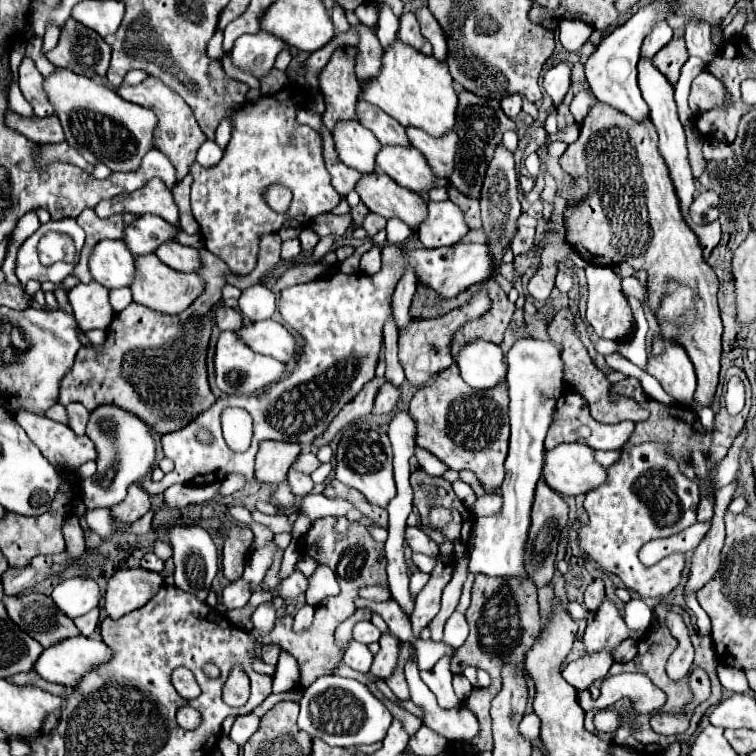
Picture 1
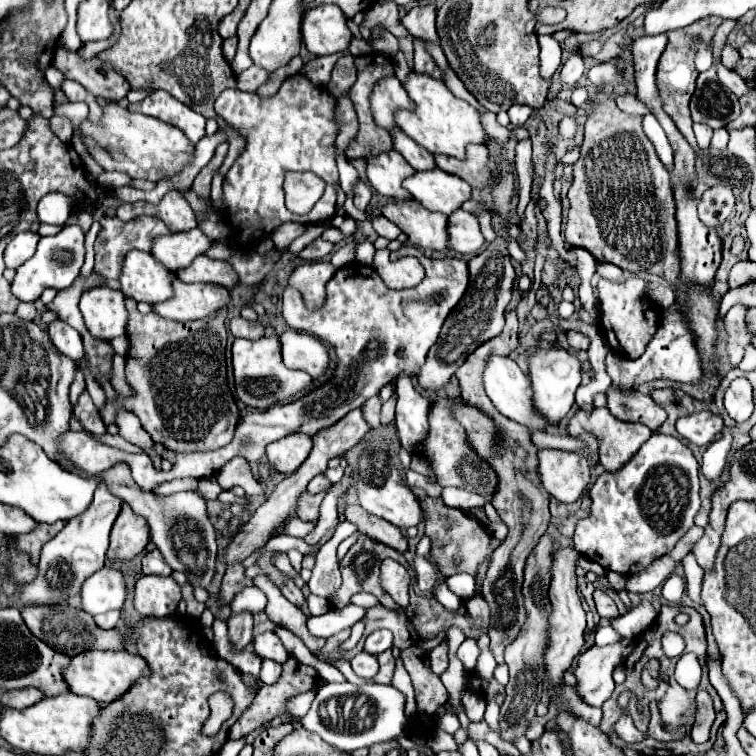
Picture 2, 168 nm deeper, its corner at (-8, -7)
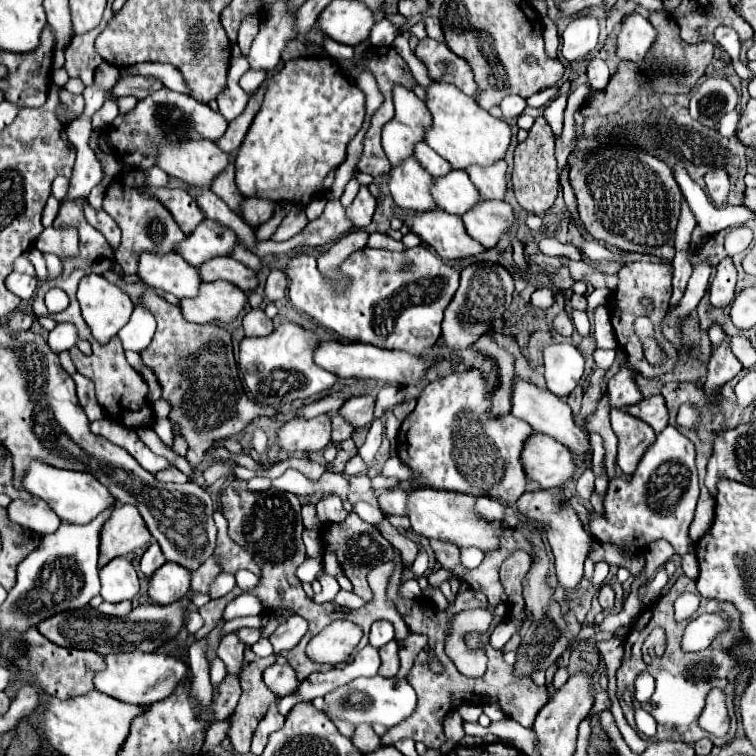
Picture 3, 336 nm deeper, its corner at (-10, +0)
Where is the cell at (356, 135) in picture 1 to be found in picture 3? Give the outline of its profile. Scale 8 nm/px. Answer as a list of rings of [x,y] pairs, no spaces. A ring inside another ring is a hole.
[[[408,157],[400,165],[392,167],[392,171],[388,173],[388,187],[392,199],[402,209],[436,209],[436,203],[430,195],[430,183],[432,175],[414,157]]]

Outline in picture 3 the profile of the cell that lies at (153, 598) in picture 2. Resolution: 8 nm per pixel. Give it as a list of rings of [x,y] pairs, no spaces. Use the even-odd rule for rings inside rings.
[[[164,563],[148,583],[148,595],[152,603],[158,605],[170,605],[174,601],[180,601],[182,595],[190,591],[190,571],[182,565]]]

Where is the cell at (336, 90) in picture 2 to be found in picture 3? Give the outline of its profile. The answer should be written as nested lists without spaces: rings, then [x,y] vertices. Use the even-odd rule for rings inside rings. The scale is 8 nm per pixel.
[[[324,39],[324,49],[326,53],[334,59],[334,61],[346,61],[346,59],[354,59],[354,47],[348,45],[340,45],[336,41]]]

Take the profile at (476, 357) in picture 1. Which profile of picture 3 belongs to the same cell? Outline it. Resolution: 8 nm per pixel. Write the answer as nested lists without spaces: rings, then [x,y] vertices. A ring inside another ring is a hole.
[[[514,377],[514,385],[512,385],[512,415],[518,419],[524,419],[526,423],[530,423],[538,433],[550,435],[556,441],[560,441],[564,447],[568,447],[572,453],[582,455],[586,459],[586,455],[590,453],[590,441],[588,437],[576,427],[574,419],[572,419],[572,409],[568,407],[568,403],[564,399],[558,399],[554,393],[550,393],[548,389],[540,389],[538,385],[534,385],[532,381],[526,381],[522,377]]]

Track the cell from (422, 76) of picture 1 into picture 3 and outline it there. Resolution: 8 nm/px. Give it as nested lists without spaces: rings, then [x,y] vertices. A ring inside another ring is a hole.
[[[434,81],[430,87],[426,87],[426,107],[432,113],[432,125],[424,133],[424,141],[454,169],[466,169],[472,163],[492,165],[494,161],[504,157],[512,135],[508,123],[502,119],[494,119],[456,85]]]

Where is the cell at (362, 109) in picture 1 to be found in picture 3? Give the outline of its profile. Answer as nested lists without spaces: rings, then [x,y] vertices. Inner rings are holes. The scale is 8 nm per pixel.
[[[420,141],[416,147],[414,147],[414,157],[420,161],[420,165],[432,175],[432,177],[440,177],[440,175],[446,175],[452,167],[450,163],[440,157],[434,149],[430,149],[424,141]]]

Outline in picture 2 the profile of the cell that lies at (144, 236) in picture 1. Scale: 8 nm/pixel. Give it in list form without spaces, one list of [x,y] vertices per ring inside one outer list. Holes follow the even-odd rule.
[[[200,228],[188,232],[174,232],[168,236],[160,236],[154,240],[152,254],[164,262],[166,268],[180,270],[188,268],[194,258],[206,254],[212,248],[214,240],[210,240]]]

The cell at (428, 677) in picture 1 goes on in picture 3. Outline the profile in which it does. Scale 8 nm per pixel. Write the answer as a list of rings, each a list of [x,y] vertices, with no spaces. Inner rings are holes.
[[[450,713],[450,715],[446,717],[446,721],[444,721],[444,735],[446,735],[450,741],[456,741],[456,743],[458,743],[458,741],[464,737],[462,723],[464,723],[464,719],[462,719],[460,715]]]

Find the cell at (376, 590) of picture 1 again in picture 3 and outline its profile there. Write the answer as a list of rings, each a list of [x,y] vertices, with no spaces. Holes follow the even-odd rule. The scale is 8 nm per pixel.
[[[340,591],[334,599],[334,603],[338,607],[346,607],[346,609],[358,609],[358,607],[364,607],[366,601],[362,601],[362,597],[358,597],[356,593],[350,593],[350,591]]]

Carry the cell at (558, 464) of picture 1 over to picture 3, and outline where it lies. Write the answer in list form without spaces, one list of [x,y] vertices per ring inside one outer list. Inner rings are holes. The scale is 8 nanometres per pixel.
[[[534,433],[530,441],[524,443],[522,465],[526,475],[542,489],[564,487],[576,471],[574,453],[570,453],[562,443],[554,441],[550,435],[542,433]]]

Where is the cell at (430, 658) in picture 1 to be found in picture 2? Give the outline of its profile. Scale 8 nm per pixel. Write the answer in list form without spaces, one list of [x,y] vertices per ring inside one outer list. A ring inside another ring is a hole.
[[[466,638],[460,648],[458,648],[458,658],[462,660],[464,668],[468,672],[472,672],[476,668],[476,662],[478,662],[478,656],[480,656],[480,648],[478,648],[478,642],[472,640],[472,638]]]

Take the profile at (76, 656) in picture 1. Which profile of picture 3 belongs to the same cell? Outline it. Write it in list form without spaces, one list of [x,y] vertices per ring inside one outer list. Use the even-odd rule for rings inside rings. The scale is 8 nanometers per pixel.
[[[140,651],[110,653],[104,657],[104,661],[106,669],[94,673],[94,687],[110,697],[116,697],[118,701],[142,707],[170,695],[170,691],[176,687],[178,681],[186,677],[188,671],[186,663],[182,663],[172,655],[162,655],[162,653],[140,653]]]

